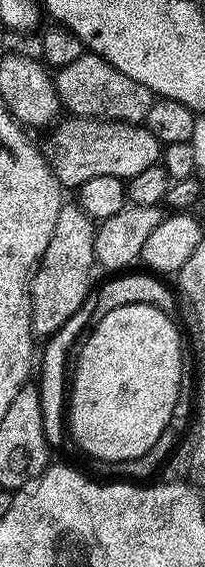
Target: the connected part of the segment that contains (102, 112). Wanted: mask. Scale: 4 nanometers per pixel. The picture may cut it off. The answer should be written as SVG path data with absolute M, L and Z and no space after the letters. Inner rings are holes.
M84 51L73 63L54 70L53 82L60 106L73 117L137 125L146 122L151 110L153 94L149 87L137 83L137 79L129 79L129 75L117 71L104 57L90 51Z

